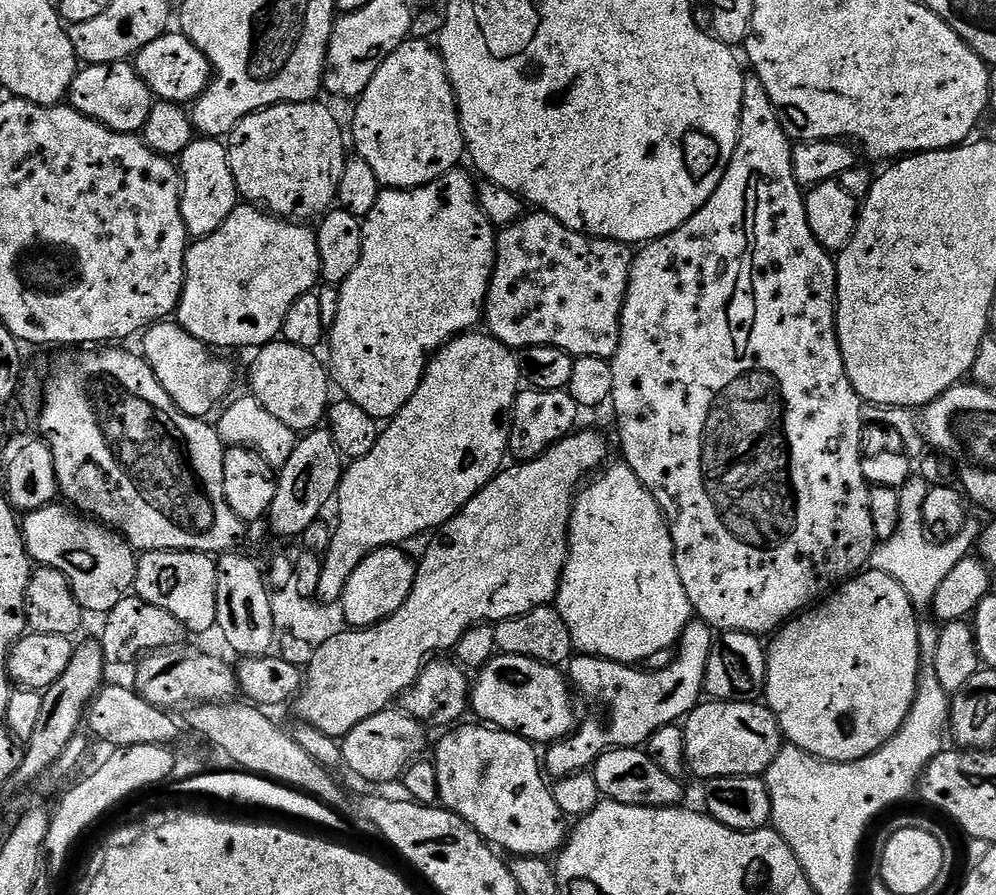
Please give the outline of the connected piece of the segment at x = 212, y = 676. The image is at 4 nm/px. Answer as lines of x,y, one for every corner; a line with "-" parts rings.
188,647
161,648
159,652
149,652
135,665
134,687
155,708
177,710
197,704
223,704
237,695
238,689
230,664
228,668
226,661

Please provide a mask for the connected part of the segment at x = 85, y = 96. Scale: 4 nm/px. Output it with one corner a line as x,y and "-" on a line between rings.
127,60
81,67
72,80
66,100
74,110
92,120
97,120
111,132
129,134
143,133
146,118
150,118
150,110
154,103
153,94
146,86
146,82
142,82
135,67

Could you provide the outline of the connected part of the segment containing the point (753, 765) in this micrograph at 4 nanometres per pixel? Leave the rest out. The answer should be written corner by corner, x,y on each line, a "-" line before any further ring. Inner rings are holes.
713,700
700,703
683,721
684,763
689,773
700,776
701,781
719,776
759,776
768,771
770,762
781,750
782,737
774,714
763,703
747,700

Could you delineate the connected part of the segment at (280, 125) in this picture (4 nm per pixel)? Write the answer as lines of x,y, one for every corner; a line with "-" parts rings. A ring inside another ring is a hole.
309,102
307,104
275,104
273,108
262,108
258,112
252,112
246,118
242,118
232,129
226,140
228,150
228,161
230,162
230,170
234,174
234,182
236,183
237,193
245,201
251,202
253,205
259,206
261,209
267,210
273,216
279,216
293,222
311,221
311,216
315,218
323,217
324,213
329,211
337,203
338,193
340,191
340,179
344,173
346,163
346,155
344,156
344,140
346,144
346,132
340,129
340,124
336,121
336,116
321,102

